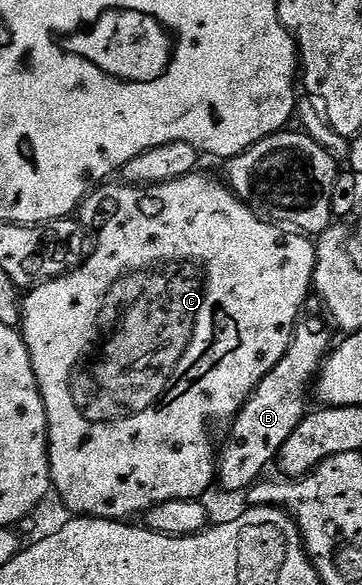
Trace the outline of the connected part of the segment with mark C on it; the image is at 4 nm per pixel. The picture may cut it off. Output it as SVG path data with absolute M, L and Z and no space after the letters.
M197 170L188 176L183 176L177 180L170 182L162 182L161 184L125 184L123 182L105 182L92 189L84 198L84 203L78 209L78 219L85 229L93 230L96 228L96 236L94 232L94 247L89 251L85 261L79 268L71 269L64 273L63 276L47 280L45 284L37 284L23 297L20 306L20 323L18 331L24 338L24 345L30 356L30 362L34 366L34 378L38 382L38 390L42 394L42 402L46 406L46 422L48 423L48 461L50 462L50 474L52 475L52 487L55 495L60 495L60 500L69 508L69 513L75 514L77 517L94 516L98 520L118 520L121 522L131 521L133 518L139 517L148 509L158 506L162 502L170 502L171 500L195 500L203 497L204 491L207 490L218 476L218 448L212 445L212 436L208 433L208 423L211 420L231 421L232 417L239 412L241 406L250 398L250 394L258 386L258 382L262 382L262 378L266 378L266 374L270 374L270 370L274 370L274 366L278 366L278 362L282 362L282 358L286 354L286 350L290 346L290 342L294 338L294 333L298 321L301 319L300 311L304 308L304 303L308 300L308 292L313 291L312 275L316 269L316 245L307 235L301 234L295 230L289 230L287 227L279 224L273 224L259 216L232 193L231 188L223 179L215 180L212 176L203 176L203 171Z

